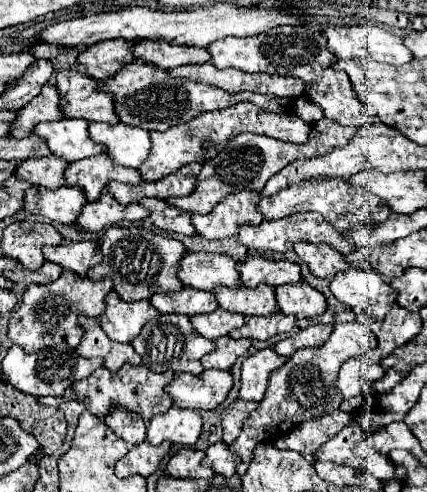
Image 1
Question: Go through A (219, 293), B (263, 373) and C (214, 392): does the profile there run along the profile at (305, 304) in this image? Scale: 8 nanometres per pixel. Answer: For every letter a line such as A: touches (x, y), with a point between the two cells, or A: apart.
A: touches (275, 300)
B: apart
C: apart

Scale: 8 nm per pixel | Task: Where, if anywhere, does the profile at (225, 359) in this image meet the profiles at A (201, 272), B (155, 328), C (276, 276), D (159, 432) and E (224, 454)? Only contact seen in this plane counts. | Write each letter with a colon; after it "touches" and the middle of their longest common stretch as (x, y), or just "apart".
A: apart
B: touches (205, 354)
C: apart
D: apart
E: apart

